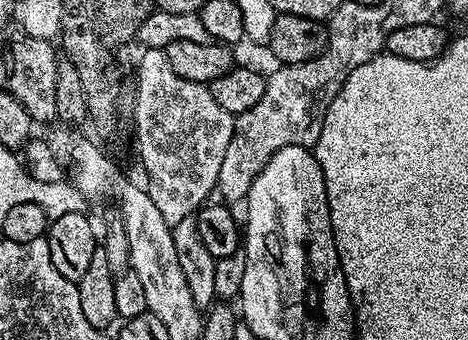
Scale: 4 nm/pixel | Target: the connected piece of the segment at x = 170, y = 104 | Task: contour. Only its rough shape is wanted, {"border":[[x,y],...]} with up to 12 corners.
{"border":[[163,50],[135,70],[146,192],[174,228],[216,193],[236,115]]}

